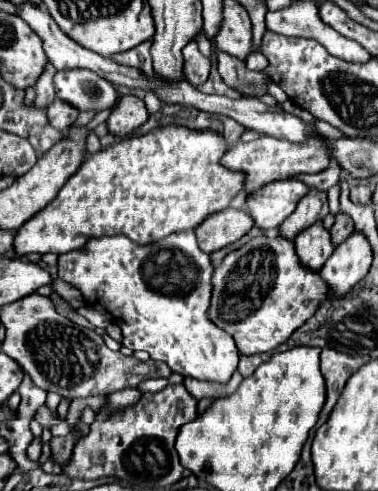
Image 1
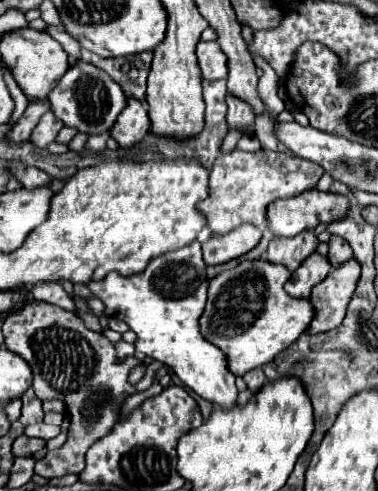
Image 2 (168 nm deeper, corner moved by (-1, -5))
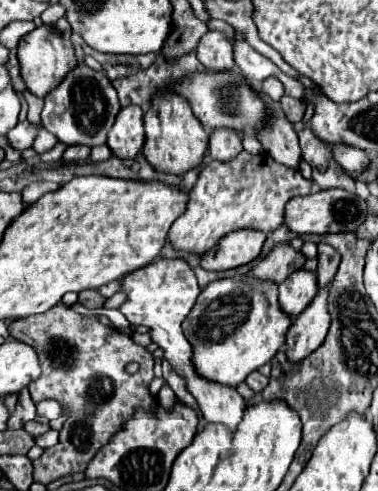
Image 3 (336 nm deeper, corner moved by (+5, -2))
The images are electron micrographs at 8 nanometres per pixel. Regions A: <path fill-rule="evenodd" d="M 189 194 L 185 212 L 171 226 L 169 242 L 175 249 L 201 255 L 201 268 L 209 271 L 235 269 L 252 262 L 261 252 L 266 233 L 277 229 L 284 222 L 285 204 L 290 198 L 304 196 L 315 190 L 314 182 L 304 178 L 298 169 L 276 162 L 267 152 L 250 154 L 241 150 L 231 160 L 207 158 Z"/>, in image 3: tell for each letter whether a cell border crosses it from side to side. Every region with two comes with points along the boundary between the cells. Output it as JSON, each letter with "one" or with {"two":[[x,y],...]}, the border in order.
{"A":{"two":[[266,232],[250,227],[234,229],[225,233],[213,247],[201,255]]}}

